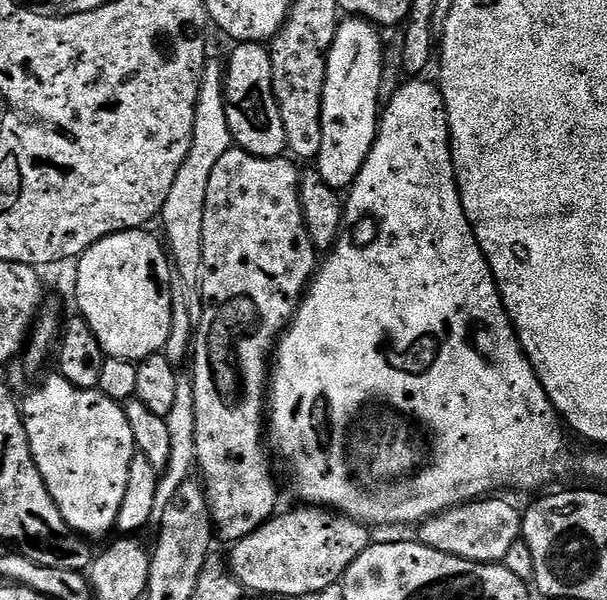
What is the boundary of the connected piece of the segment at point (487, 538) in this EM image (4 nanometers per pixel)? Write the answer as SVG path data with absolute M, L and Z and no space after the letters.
M481 497L462 503L449 511L440 511L419 524L418 541L438 553L462 557L475 563L503 564L510 545L521 542L522 511L504 497Z

